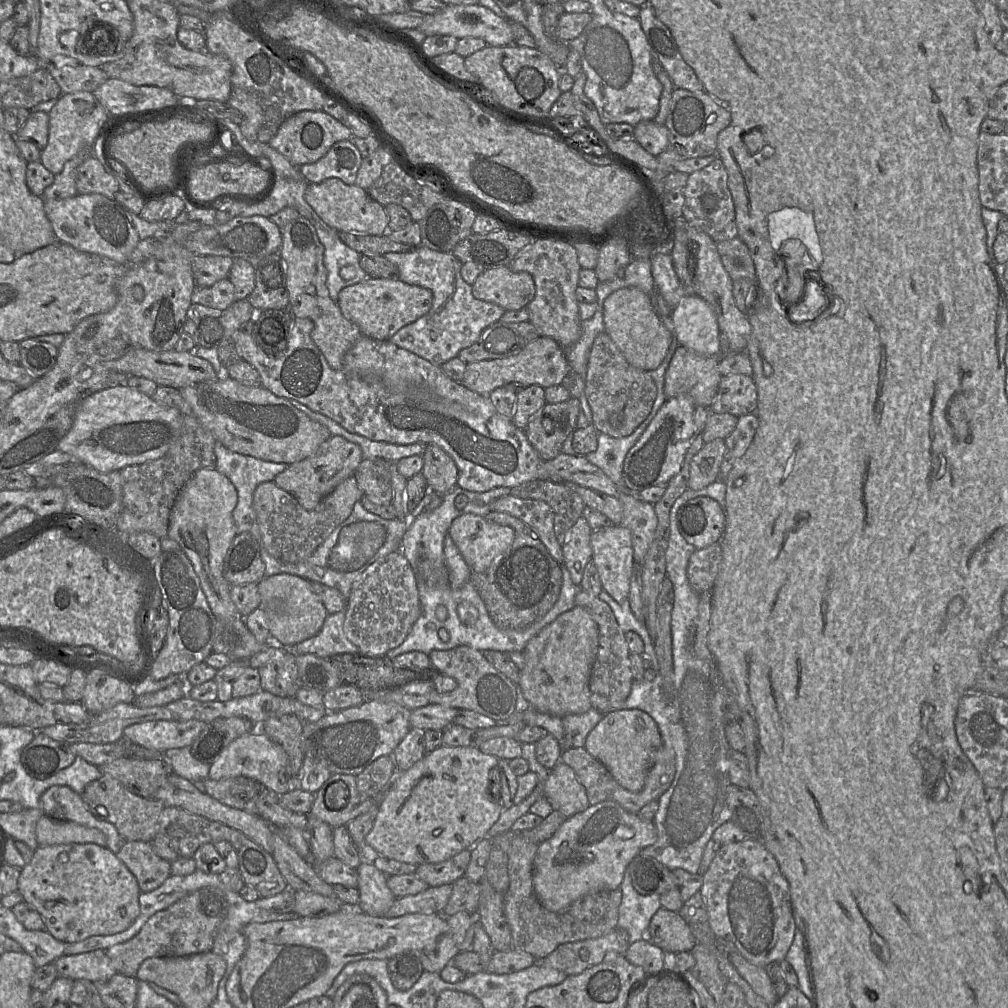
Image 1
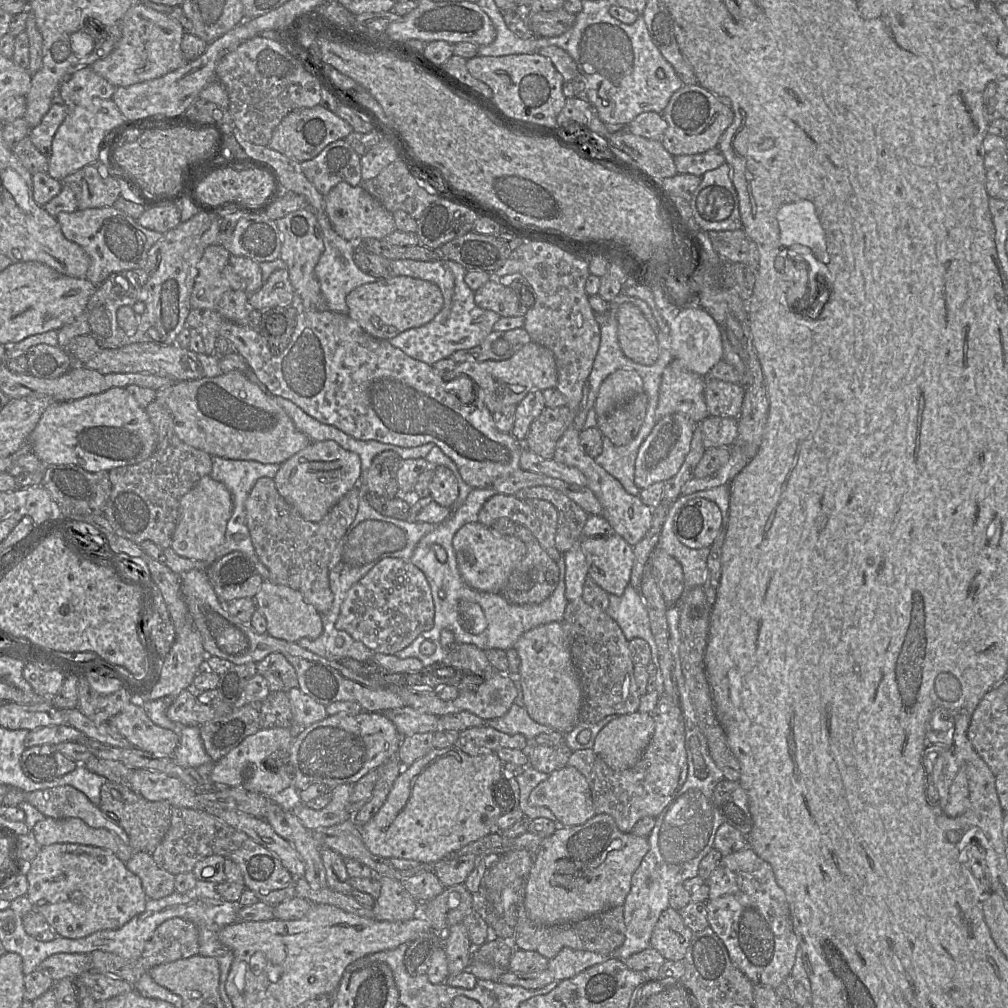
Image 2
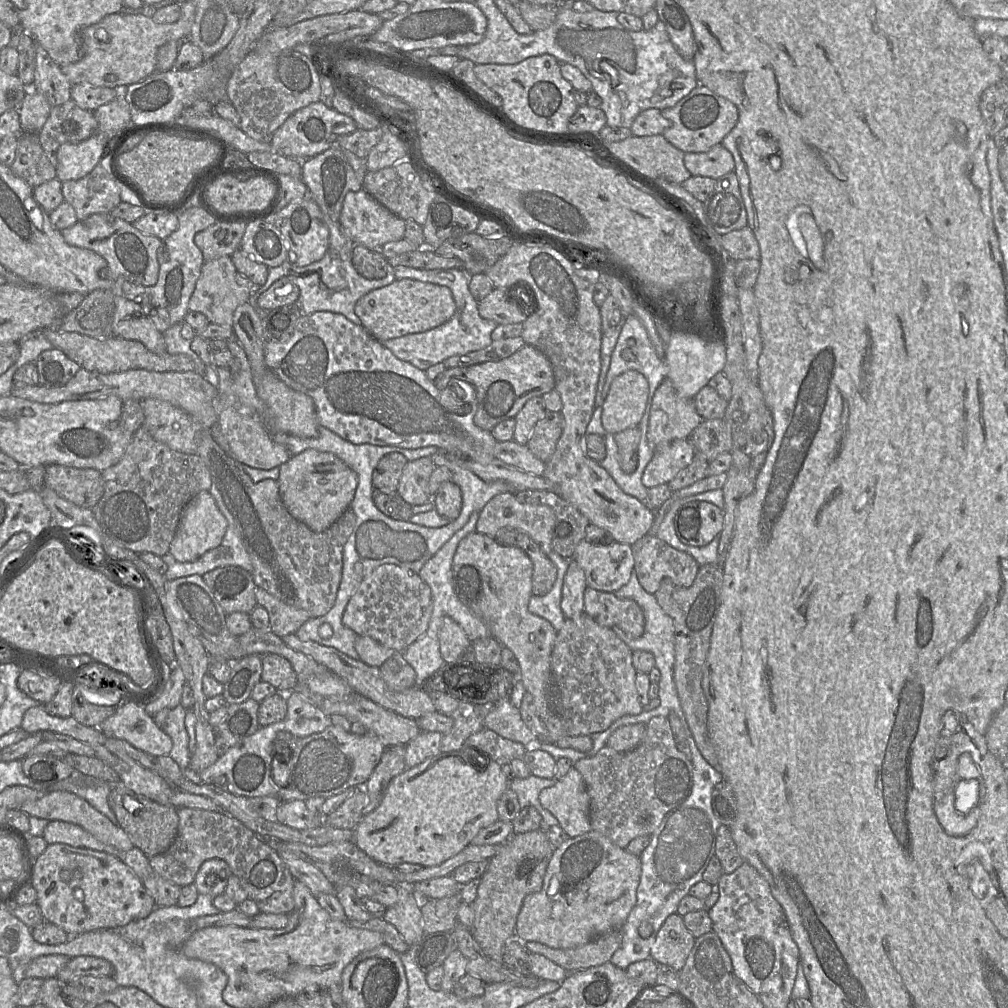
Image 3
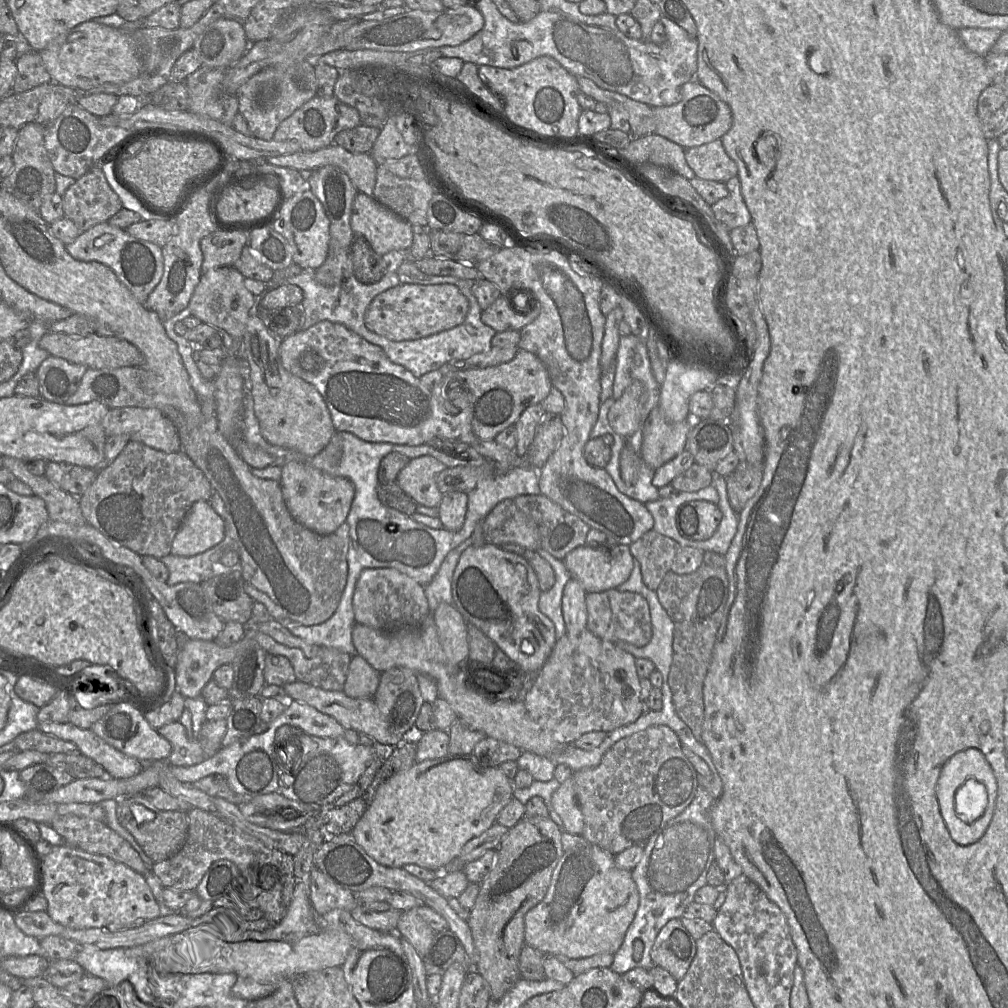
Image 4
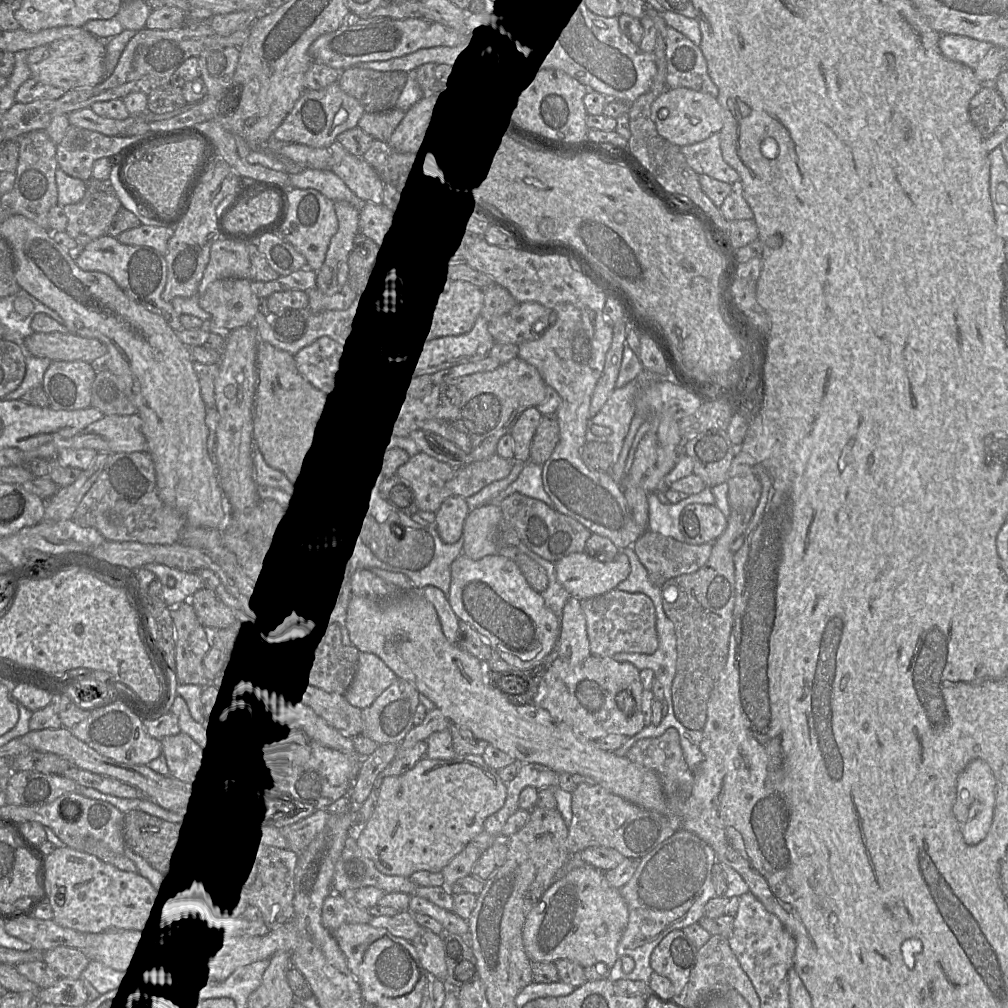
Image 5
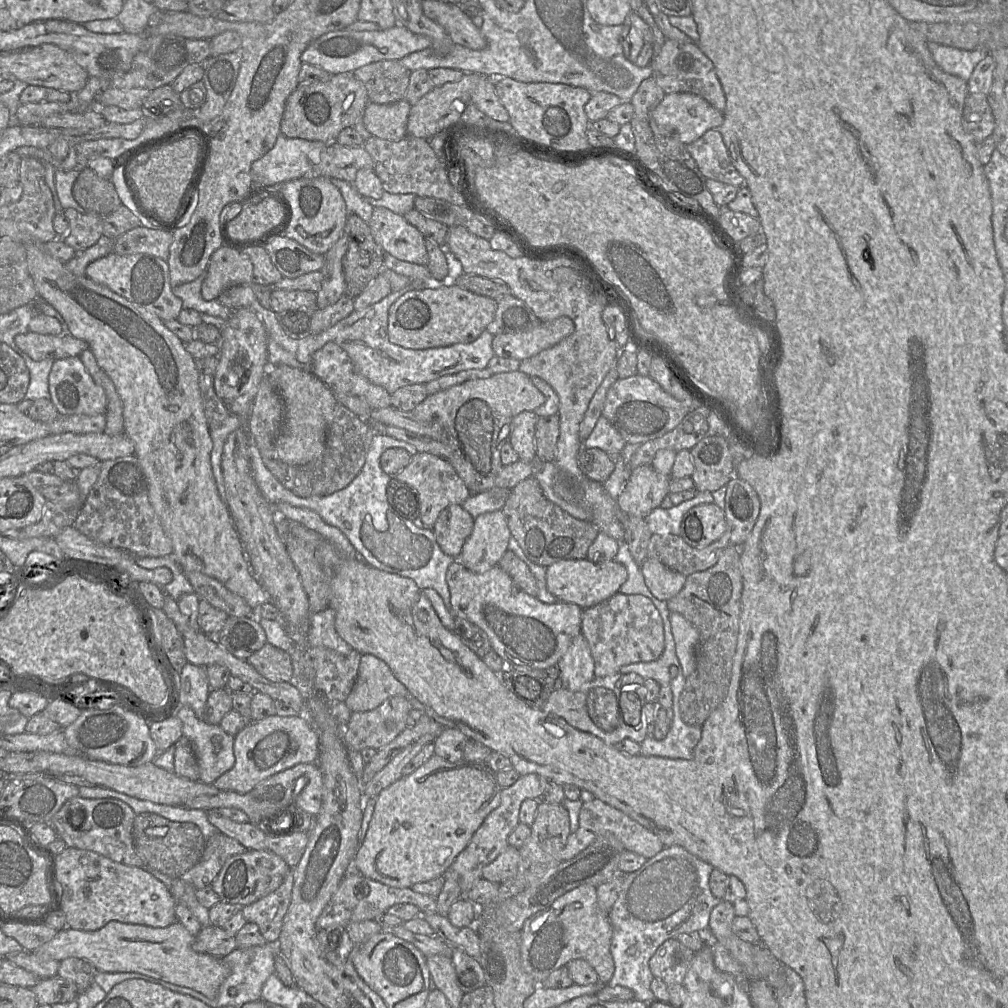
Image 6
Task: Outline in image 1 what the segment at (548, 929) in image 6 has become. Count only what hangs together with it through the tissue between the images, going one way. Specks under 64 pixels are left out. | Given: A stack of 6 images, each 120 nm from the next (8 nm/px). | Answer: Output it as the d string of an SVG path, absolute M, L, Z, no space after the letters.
M604 801L590 805L585 811L568 818L555 832L538 846L534 859L533 887L540 904L551 912L560 912L577 899L604 890L620 887L629 863L640 854L643 848L654 844L658 839L655 824L632 814L614 801Z

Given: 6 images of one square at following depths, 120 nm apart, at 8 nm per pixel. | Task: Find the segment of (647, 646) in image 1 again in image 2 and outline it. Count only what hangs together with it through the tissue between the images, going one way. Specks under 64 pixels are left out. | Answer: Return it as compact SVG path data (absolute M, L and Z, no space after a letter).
M629 584L622 595L609 594L609 606L606 612L618 623L627 641L642 638L648 642L651 648L651 661L656 666L656 690L659 695L664 694L664 679L659 665L658 647L640 590Z

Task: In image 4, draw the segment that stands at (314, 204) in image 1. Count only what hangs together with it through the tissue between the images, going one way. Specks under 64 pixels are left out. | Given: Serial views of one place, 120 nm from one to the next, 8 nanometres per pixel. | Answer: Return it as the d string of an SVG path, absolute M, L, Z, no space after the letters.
M361 192L353 202L350 224L355 236L365 238L381 256L393 250L410 250L413 243L409 222Z

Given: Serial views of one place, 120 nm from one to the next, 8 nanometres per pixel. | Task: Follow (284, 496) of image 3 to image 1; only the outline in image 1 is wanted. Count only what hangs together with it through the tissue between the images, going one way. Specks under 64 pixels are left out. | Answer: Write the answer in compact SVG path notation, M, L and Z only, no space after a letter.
M331 436L317 454L289 465L273 481L292 494L303 508L313 510L341 482L353 476L362 460L362 450L357 444L341 436Z

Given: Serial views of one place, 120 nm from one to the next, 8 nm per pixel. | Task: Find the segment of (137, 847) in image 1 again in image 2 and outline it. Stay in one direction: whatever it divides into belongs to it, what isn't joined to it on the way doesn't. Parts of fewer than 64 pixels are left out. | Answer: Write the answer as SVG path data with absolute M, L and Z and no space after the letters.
M134 851L126 867L140 878L148 899L161 899L175 891L175 876L161 868L151 853Z

